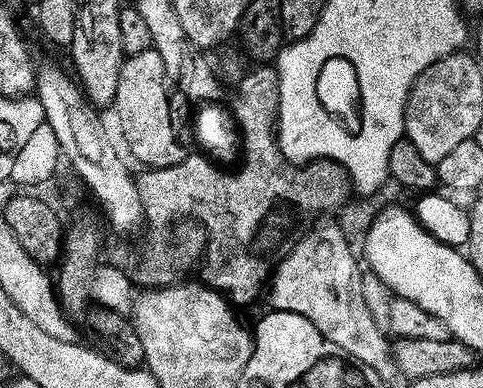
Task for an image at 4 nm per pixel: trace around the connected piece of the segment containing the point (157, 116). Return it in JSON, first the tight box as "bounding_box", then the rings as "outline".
{"bounding_box":[113,49,188,169],"outline":[[[155,49],[138,52],[137,55],[124,57],[121,64],[121,72],[117,76],[117,96],[113,103],[113,110],[117,112],[117,120],[132,156],[144,167],[159,169],[161,167],[171,167],[180,163],[188,155],[188,149],[177,140],[177,134],[171,118],[171,98],[167,95],[169,81],[166,76],[164,61]]]}

